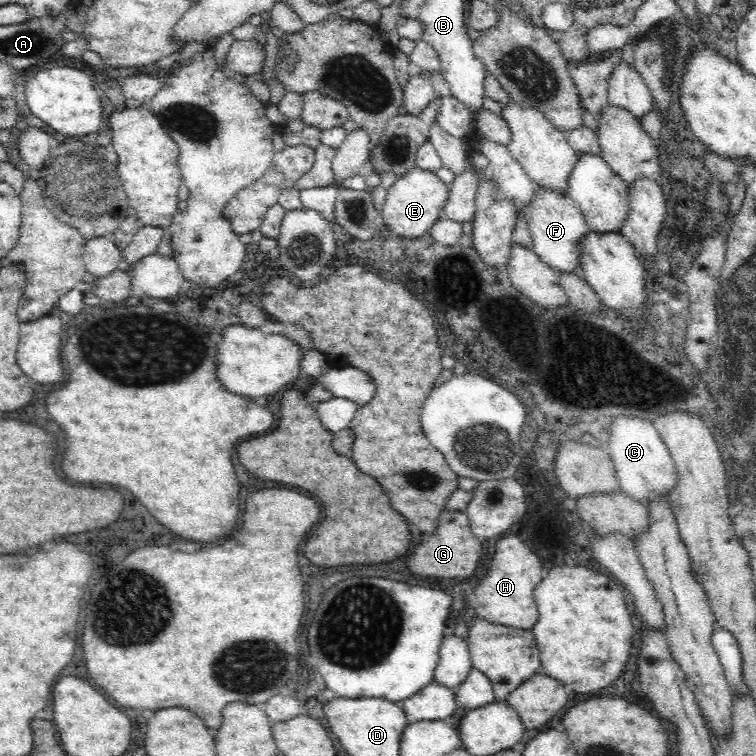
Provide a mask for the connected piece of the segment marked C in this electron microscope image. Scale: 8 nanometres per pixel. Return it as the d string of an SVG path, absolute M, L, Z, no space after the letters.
M622 414L610 419L612 422L608 424L610 434L607 450L610 451L610 461L614 465L619 488L644 505L652 502L654 494L668 498L669 492L676 484L677 468L653 421L649 418Z

